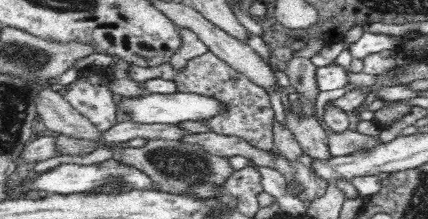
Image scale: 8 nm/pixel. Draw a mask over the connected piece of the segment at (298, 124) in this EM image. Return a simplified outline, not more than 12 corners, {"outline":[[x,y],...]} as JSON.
{"outline":[[296,104],[285,125],[304,154],[318,160],[333,156],[317,119],[302,115]]}

